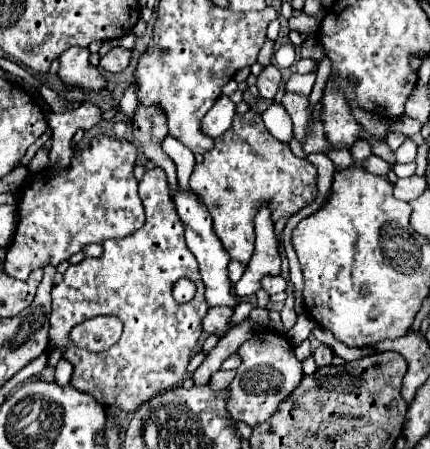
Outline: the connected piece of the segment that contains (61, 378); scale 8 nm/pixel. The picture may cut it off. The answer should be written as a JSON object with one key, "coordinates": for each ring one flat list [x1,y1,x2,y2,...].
{"coordinates":[[61,358,61,360,59,360,59,364,57,364,55,382,59,382,61,386,65,386,65,384,69,384,69,380,71,380,71,374,73,374,73,364,71,364,69,360]]}

